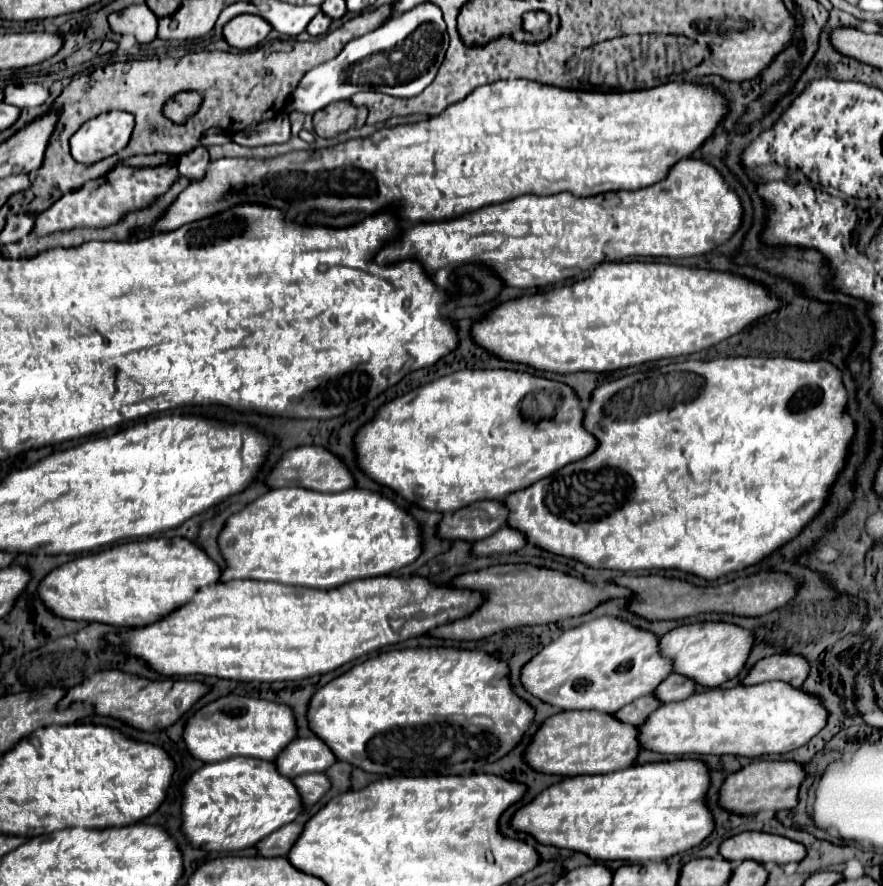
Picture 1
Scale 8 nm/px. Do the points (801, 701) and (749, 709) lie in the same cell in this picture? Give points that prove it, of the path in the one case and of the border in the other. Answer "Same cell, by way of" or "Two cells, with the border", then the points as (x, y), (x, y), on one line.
Same cell, by way of (767, 693)

